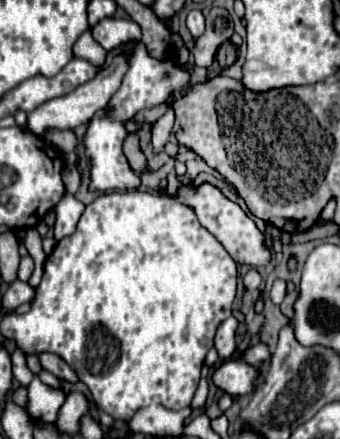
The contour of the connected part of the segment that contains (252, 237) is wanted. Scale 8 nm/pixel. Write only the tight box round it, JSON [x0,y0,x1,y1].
[175,185,271,267]

